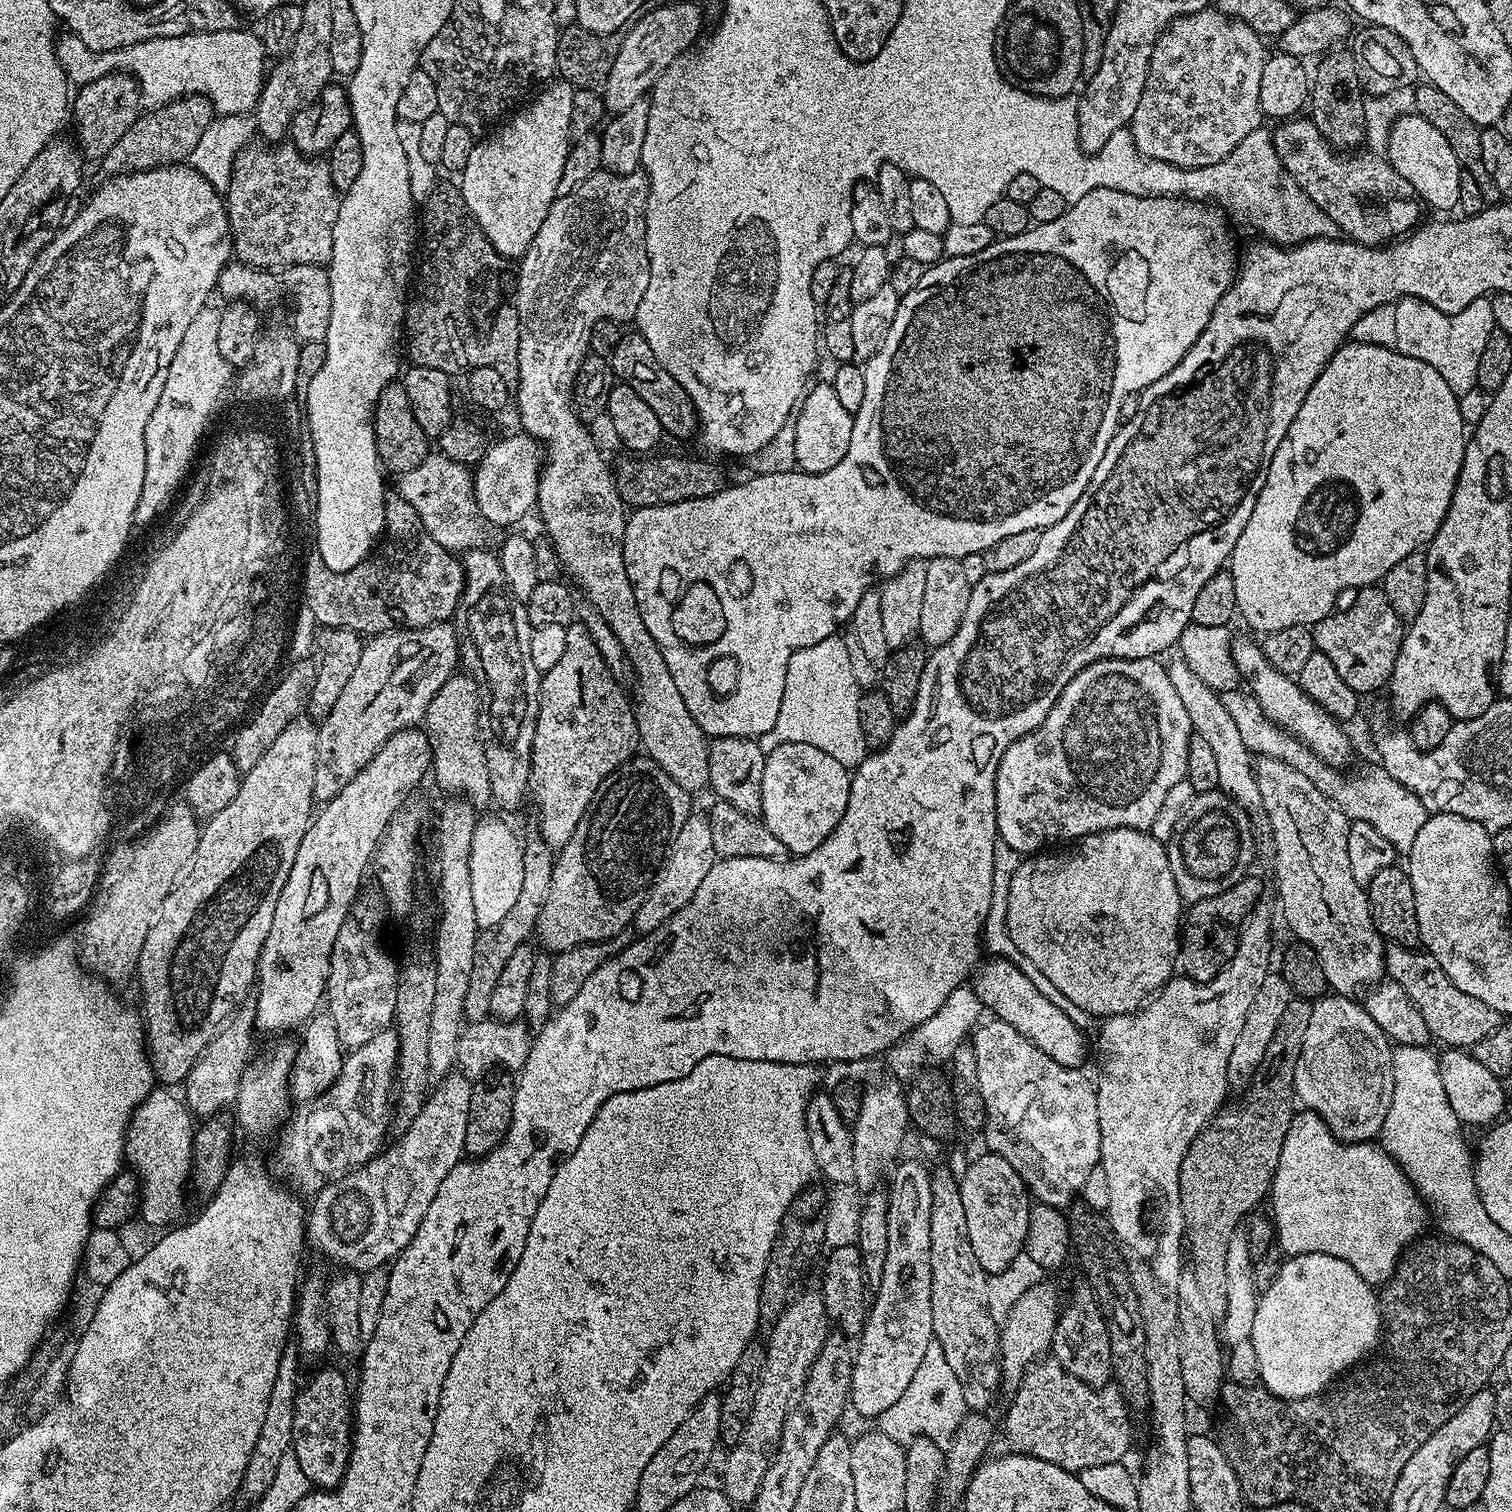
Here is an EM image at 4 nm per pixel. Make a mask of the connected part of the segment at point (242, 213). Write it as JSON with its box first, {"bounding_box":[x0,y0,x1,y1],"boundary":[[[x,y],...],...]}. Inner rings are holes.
{"bounding_box":[226,142,342,270],"boundary":[[[249,142],[234,158],[226,191],[235,259],[251,268],[269,270],[295,264],[327,265],[342,199],[330,178],[327,159],[304,156],[291,142],[260,143],[264,144]]]}

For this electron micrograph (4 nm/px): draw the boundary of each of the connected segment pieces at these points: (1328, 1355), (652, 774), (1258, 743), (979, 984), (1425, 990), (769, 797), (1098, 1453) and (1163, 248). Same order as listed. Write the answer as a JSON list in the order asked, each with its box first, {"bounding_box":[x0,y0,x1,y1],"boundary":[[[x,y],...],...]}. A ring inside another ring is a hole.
[{"bounding_box":[1251,1254,1382,1400],"boundary":[[[1330,1254],[1290,1256],[1281,1263],[1274,1282],[1270,1282],[1270,1286],[1260,1293],[1258,1314],[1254,1314],[1254,1330],[1251,1338],[1254,1346],[1254,1358],[1258,1358],[1259,1383],[1267,1388],[1269,1392],[1273,1392],[1280,1400],[1301,1400],[1307,1396],[1320,1395],[1333,1381],[1343,1376],[1345,1372],[1357,1367],[1369,1354],[1375,1353],[1377,1351],[1377,1349],[1375,1350],[1376,1343],[1379,1340],[1381,1343],[1382,1317],[1377,1289],[1373,1285],[1367,1284],[1362,1278],[1362,1274],[1358,1274],[1358,1270],[1354,1270],[1354,1266],[1342,1262],[1342,1258],[1330,1258]]]},{"bounding_box":[534,755,693,954],"boundary":[[[637,755],[611,772],[602,786],[598,786],[584,819],[555,857],[550,894],[546,894],[534,933],[535,939],[540,939],[539,947],[549,954],[559,954],[574,950],[579,944],[609,940],[625,931],[635,921],[638,906],[642,906],[648,896],[648,889],[672,847],[672,839],[678,830],[682,830],[682,822],[693,815],[692,800],[693,793],[678,786],[678,782],[674,782],[674,778],[670,778],[670,774],[647,755]]]},{"bounding_box":[1223,691,1430,854],"boundary":[[[1247,691],[1225,692],[1223,697],[1226,710],[1230,710],[1230,718],[1234,718],[1242,733],[1242,742],[1246,742],[1249,752],[1286,762],[1286,766],[1294,766],[1298,774],[1306,774],[1306,778],[1310,778],[1310,782],[1314,782],[1314,786],[1318,786],[1326,798],[1333,800],[1346,813],[1349,821],[1370,822],[1370,826],[1382,833],[1382,838],[1386,838],[1386,842],[1390,842],[1397,853],[1407,854],[1412,849],[1414,838],[1418,838],[1418,830],[1422,830],[1430,813],[1428,807],[1409,788],[1402,786],[1402,782],[1390,778],[1383,770],[1376,770],[1373,776],[1358,776],[1354,780],[1347,780],[1341,769],[1327,764],[1287,730],[1267,720],[1256,699]]]},{"bounding_box":[974,958,1090,1068],"boundary":[[[1007,958],[989,960],[989,964],[981,966],[974,983],[974,991],[981,1005],[985,1009],[993,1008],[995,1019],[1014,1026],[1018,1034],[1031,1040],[1038,1050],[1042,1050],[1042,1054],[1054,1058],[1058,1066],[1080,1068],[1083,1060],[1090,1056],[1090,1040],[1084,1037],[1085,1029],[1078,1027],[1065,1010],[1050,1002],[1016,963]]]},{"bounding_box":[1384,944,1502,1050],"boundary":[[[1392,944],[1385,951],[1384,967],[1387,975],[1398,986],[1402,986],[1408,1001],[1422,1014],[1429,1035],[1433,1041],[1441,1040],[1444,1046],[1452,1050],[1470,1050],[1486,1034],[1494,1034],[1494,1030],[1502,1027],[1502,1017],[1498,1010],[1490,1010],[1486,1002],[1478,1002],[1478,998],[1470,998],[1450,978],[1446,978],[1446,970],[1438,966],[1438,962],[1423,950],[1403,948],[1400,944]]]},{"bounding_box":[759,742,852,856],"boundary":[[[786,742],[766,753],[762,770],[762,810],[759,819],[786,846],[792,856],[818,850],[822,842],[842,822],[846,802],[850,802],[852,772],[826,750],[806,742]]]},{"bounding_box":[1004,1358,1133,1474],"boundary":[[[1051,1358],[1030,1365],[1017,1388],[1004,1416],[1004,1444],[1009,1453],[1042,1458],[1080,1474],[1085,1468],[1123,1461],[1131,1450],[1133,1413],[1119,1388],[1086,1386]]]},{"bounding_box":[624,190,1238,738],"boundary":[[[1090,190],[1083,198],[1078,198],[1078,202],[1069,204],[1068,209],[1062,214],[1062,218],[1054,218],[1054,222],[1037,224],[1029,227],[1027,232],[1017,236],[1006,236],[993,239],[992,244],[978,254],[970,254],[966,258],[949,256],[939,260],[937,264],[925,267],[921,271],[919,280],[910,291],[903,293],[898,310],[894,314],[894,322],[890,322],[890,330],[886,334],[886,342],[873,356],[863,365],[864,377],[866,378],[866,394],[862,398],[862,410],[854,413],[852,421],[852,433],[850,434],[850,450],[846,450],[846,458],[834,466],[834,470],[826,470],[817,476],[809,476],[807,472],[794,471],[786,474],[752,474],[749,480],[744,480],[741,484],[729,483],[721,492],[714,493],[713,496],[706,498],[694,498],[686,502],[677,504],[655,504],[649,508],[635,509],[627,517],[624,525],[624,565],[626,574],[632,583],[634,598],[638,602],[638,610],[642,614],[642,622],[646,622],[646,630],[654,642],[658,642],[658,650],[662,650],[662,658],[666,658],[666,666],[670,666],[670,675],[674,678],[674,683],[678,685],[678,694],[682,694],[682,702],[686,702],[686,710],[694,714],[694,722],[703,730],[705,736],[715,738],[725,736],[726,738],[759,738],[765,736],[772,729],[774,722],[778,722],[778,710],[782,710],[782,694],[786,690],[786,666],[790,666],[790,658],[803,648],[812,648],[816,644],[821,644],[823,640],[833,639],[840,627],[847,625],[854,614],[854,606],[867,592],[873,591],[881,582],[889,580],[902,566],[906,566],[911,560],[923,560],[925,562],[934,558],[954,558],[961,560],[966,554],[978,554],[985,552],[994,542],[1002,542],[1002,538],[1007,538],[1010,534],[1019,534],[1022,530],[1043,530],[1054,526],[1082,498],[1090,478],[1094,478],[1094,470],[1098,470],[1098,462],[1102,462],[1102,454],[1106,454],[1106,446],[1114,438],[1117,428],[1122,423],[1120,411],[1124,408],[1124,399],[1127,396],[1135,397],[1144,389],[1158,382],[1198,342],[1202,330],[1210,322],[1218,302],[1228,292],[1236,278],[1238,271],[1238,252],[1236,256],[1236,244],[1232,241],[1232,232],[1224,225],[1225,217],[1221,215],[1215,207],[1198,200],[1186,200],[1178,196],[1135,196],[1126,194],[1118,190]]]}]

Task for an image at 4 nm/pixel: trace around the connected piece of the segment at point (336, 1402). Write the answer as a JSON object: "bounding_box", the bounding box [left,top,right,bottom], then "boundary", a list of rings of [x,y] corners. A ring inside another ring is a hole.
{"bounding_box":[291,1368,354,1490],"boundary":[[[320,1368],[296,1393],[294,1402],[293,1440],[291,1451],[298,1458],[298,1466],[302,1466],[302,1474],[306,1474],[309,1485],[320,1490],[337,1488],[346,1474],[348,1459],[354,1443],[354,1392],[348,1388],[348,1380],[336,1368]]]}

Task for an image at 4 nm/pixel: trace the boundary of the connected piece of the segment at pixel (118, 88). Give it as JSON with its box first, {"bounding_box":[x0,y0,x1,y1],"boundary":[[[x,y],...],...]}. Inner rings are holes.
{"bounding_box":[70,71,142,162],"boundary":[[[118,71],[80,86],[76,93],[70,104],[71,119],[76,119],[74,140],[81,153],[96,162],[108,153],[110,146],[114,146],[114,142],[118,142],[118,138],[122,138],[122,134],[126,134],[126,130],[130,130],[130,126],[134,126],[134,122],[142,115],[140,88],[135,77]]]}

